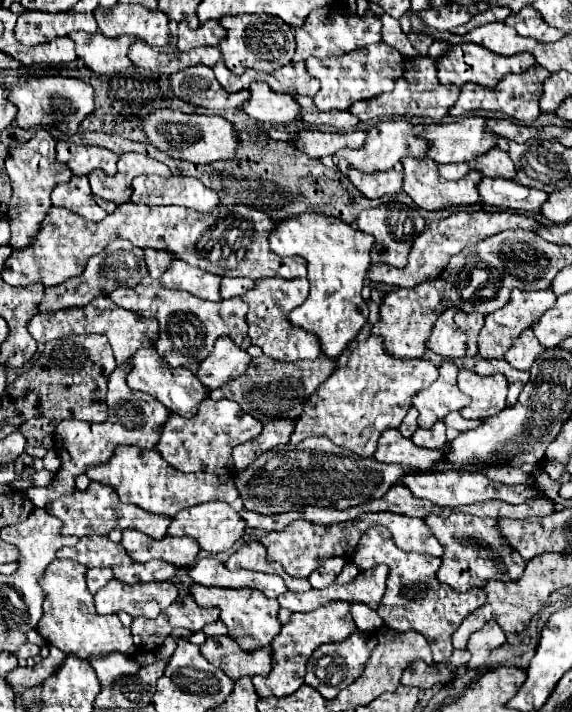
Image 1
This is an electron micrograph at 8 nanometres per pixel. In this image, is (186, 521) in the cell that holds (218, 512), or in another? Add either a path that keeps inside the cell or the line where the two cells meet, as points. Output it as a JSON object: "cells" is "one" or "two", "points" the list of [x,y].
{"cells":"one","points":[[203,518]]}

